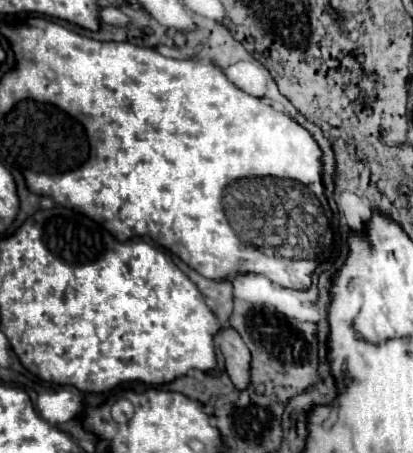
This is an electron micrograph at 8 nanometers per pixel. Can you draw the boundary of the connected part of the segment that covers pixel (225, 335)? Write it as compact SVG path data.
M233 327L221 329L219 335L215 337L215 341L225 355L227 375L231 377L235 389L245 391L245 387L249 387L249 383L251 383L251 353L249 353L249 349L245 347L243 339L239 337L239 333Z

